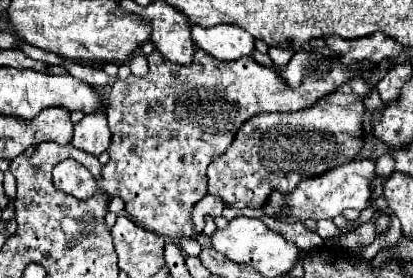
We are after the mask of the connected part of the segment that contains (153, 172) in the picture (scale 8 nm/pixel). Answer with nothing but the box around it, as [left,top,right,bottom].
[53,50,375,238]

